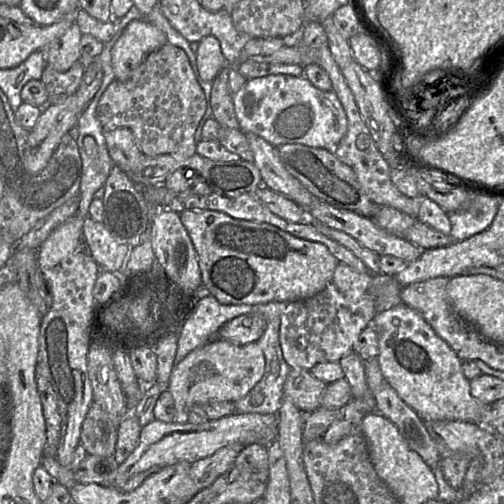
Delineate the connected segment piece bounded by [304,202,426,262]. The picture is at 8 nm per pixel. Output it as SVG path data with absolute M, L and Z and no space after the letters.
M320 202L304 210L307 211L309 221L320 222L332 229L344 232L380 256L390 255L412 262L426 251L405 237L395 236L379 228L371 218L335 208L326 202Z

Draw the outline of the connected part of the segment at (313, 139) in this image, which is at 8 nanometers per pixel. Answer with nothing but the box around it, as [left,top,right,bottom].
[232,74,347,150]

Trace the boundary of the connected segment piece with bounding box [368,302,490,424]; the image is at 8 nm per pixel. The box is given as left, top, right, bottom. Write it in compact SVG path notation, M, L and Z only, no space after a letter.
M403 302L386 311L377 313L368 327L372 327L378 335L379 351L377 360L381 372L397 392L399 397L410 406L423 421L462 421L480 424L490 405L474 398L470 391L470 381L462 371L462 360L453 349L440 338L434 329L415 310Z

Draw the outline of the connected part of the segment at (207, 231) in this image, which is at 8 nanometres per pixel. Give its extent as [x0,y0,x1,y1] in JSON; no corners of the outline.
[180,210,339,305]

